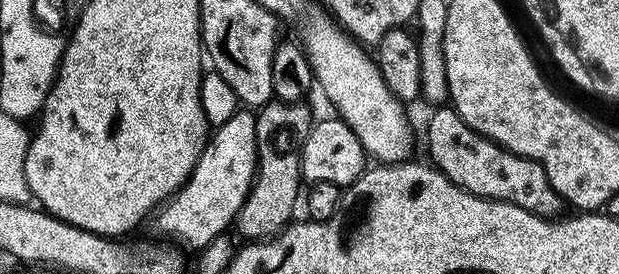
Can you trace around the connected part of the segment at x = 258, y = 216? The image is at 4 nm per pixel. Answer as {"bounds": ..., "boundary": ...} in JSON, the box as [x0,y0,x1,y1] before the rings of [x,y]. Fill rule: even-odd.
{"bounds":[233,99,313,243],"boundary":[[[272,99],[254,114],[258,169],[248,197],[233,224],[235,229],[239,228],[240,235],[248,237],[251,243],[274,238],[292,220],[293,203],[301,194],[299,150],[313,124],[313,116],[305,106],[303,103]]]}

